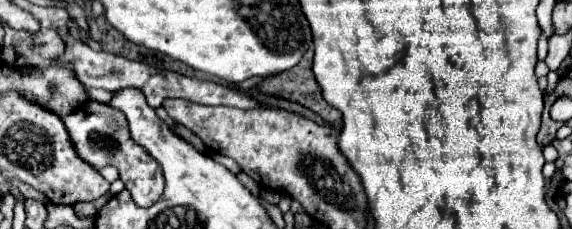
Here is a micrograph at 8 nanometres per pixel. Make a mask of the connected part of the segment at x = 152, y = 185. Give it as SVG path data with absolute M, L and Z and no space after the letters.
M96 100L84 102L76 112L62 116L62 122L70 134L70 140L78 152L78 156L92 164L96 170L102 170L106 166L114 166L120 172L120 180L126 184L130 194L134 196L134 202L142 208L152 206L164 190L164 178L160 166L146 154L142 146L138 146L128 132L128 122L122 112L110 108L108 104L100 104Z

